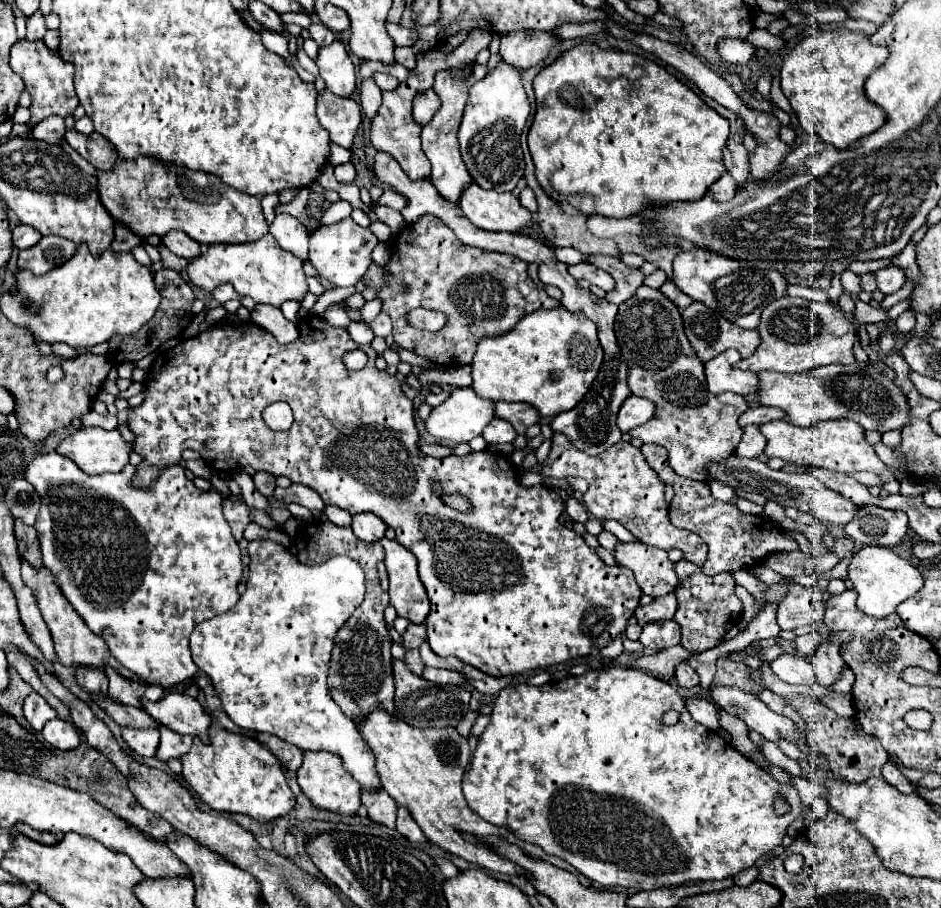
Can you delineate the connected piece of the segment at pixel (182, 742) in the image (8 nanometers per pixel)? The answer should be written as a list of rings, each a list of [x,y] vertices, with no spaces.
[[[168,728],[160,730],[160,746],[156,758],[168,762],[172,758],[182,758],[192,748],[192,736],[180,736]]]

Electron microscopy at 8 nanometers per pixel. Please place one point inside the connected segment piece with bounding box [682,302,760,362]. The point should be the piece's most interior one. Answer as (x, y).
(709, 334)

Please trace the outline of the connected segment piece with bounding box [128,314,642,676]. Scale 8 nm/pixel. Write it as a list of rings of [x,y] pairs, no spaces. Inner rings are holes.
[[[312,314],[300,318],[298,326],[300,326],[300,336],[296,338],[296,342],[282,346],[282,344],[276,344],[276,338],[272,334],[268,334],[254,322],[226,320],[226,322],[218,322],[216,326],[210,326],[208,330],[200,332],[194,338],[180,340],[180,344],[176,348],[168,350],[156,362],[158,366],[154,366],[154,372],[150,374],[150,380],[144,386],[144,394],[146,394],[144,402],[138,408],[132,408],[128,412],[128,426],[136,434],[134,452],[138,452],[146,458],[146,462],[136,468],[136,476],[134,476],[136,486],[146,488],[160,474],[158,472],[160,468],[164,468],[168,464],[178,464],[182,450],[190,448],[190,450],[196,450],[214,470],[234,472],[244,466],[252,466],[254,470],[266,470],[274,476],[288,476],[292,482],[298,482],[298,484],[304,484],[304,486],[316,490],[326,506],[338,506],[342,510],[348,510],[350,514],[360,514],[360,512],[376,514],[396,532],[396,540],[402,546],[406,546],[410,552],[414,552],[414,556],[418,558],[420,580],[422,580],[426,592],[430,592],[430,604],[432,604],[430,616],[424,622],[424,626],[428,630],[428,644],[430,644],[432,652],[436,652],[438,656],[456,656],[464,664],[470,664],[490,676],[520,674],[524,670],[544,668],[550,664],[566,662],[570,658],[588,656],[592,652],[592,648],[598,648],[598,650],[604,648],[610,640],[614,640],[620,632],[626,630],[628,620],[634,616],[634,610],[642,596],[642,590],[638,588],[638,584],[634,580],[634,574],[628,568],[622,568],[618,564],[606,566],[598,558],[598,554],[586,546],[582,536],[578,536],[574,530],[568,530],[566,526],[558,524],[558,518],[564,510],[564,502],[552,488],[546,488],[542,484],[532,486],[532,488],[522,486],[516,480],[510,464],[504,458],[500,458],[498,452],[490,452],[490,450],[474,452],[468,456],[448,456],[442,460],[422,456],[420,448],[416,446],[416,440],[420,440],[420,434],[418,434],[418,428],[414,422],[414,402],[410,398],[406,398],[406,394],[402,392],[400,380],[396,376],[388,374],[386,370],[376,370],[374,360],[378,354],[372,350],[372,346],[370,344],[358,346],[368,354],[368,364],[362,370],[350,372],[342,364],[342,354],[348,350],[354,350],[356,342],[350,338],[350,334],[344,328],[330,326],[322,316],[312,316]],[[280,400],[288,402],[294,410],[294,424],[286,432],[270,430],[262,418],[264,408],[270,406],[272,402],[280,402]],[[434,484],[440,484],[440,488],[442,488],[440,494],[436,494],[432,490]],[[456,488],[458,488],[458,492],[466,494],[472,500],[472,506],[474,506],[472,512],[460,514],[442,502],[442,494],[452,494],[452,492],[456,492]]]

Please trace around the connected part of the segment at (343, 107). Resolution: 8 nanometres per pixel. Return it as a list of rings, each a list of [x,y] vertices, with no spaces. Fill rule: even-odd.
[[[322,90],[318,94],[316,110],[320,124],[330,132],[330,140],[342,148],[352,148],[362,120],[360,106],[352,98],[342,98]]]

